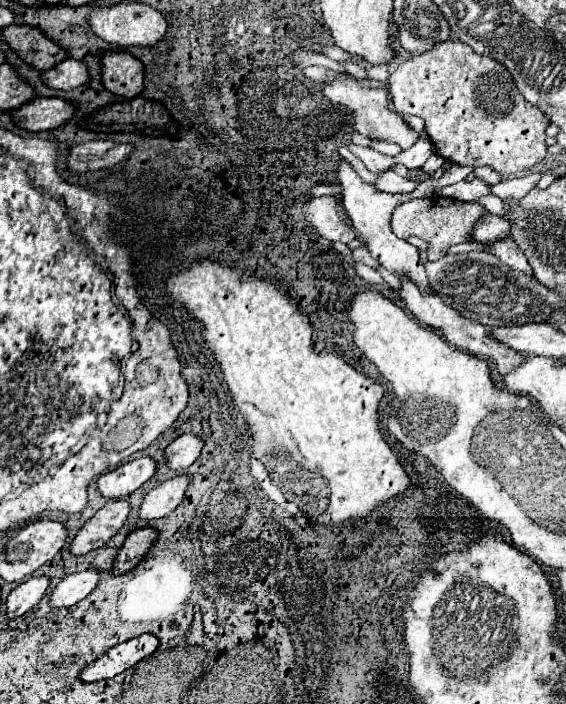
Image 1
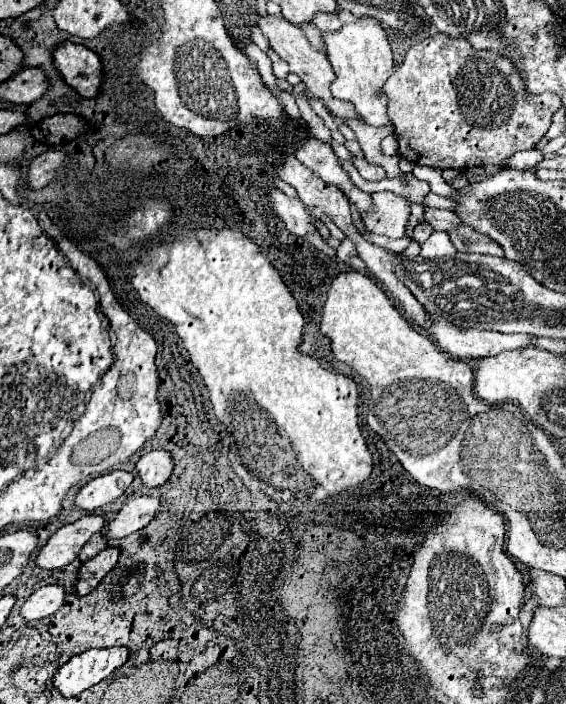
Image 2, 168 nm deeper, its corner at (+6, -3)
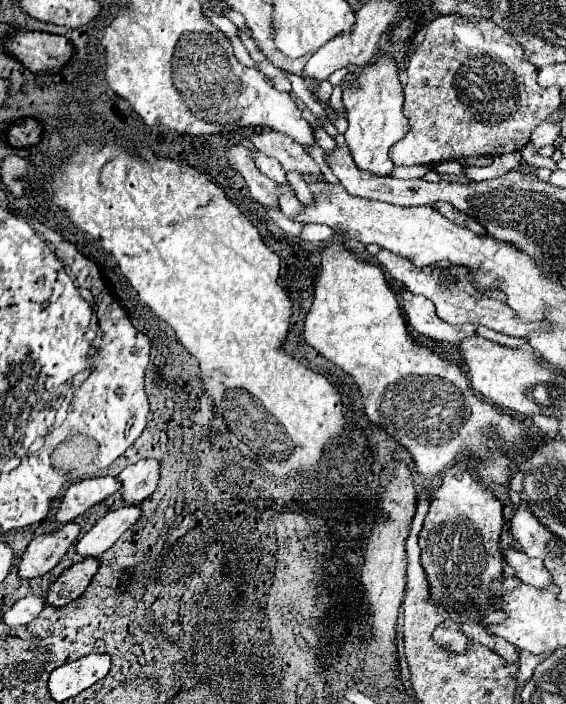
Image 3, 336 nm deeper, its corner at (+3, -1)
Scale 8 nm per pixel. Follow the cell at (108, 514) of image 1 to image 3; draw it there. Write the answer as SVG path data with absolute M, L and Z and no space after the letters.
M67 523L53 533L31 539L19 561L17 575L21 579L31 579L49 573L61 561L67 549L77 541L79 533L81 527L77 523Z

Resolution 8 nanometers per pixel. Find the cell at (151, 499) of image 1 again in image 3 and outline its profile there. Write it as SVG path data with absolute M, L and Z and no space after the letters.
M125 505L121 509L109 511L75 543L75 551L81 557L99 557L121 537L123 531L131 529L139 517L141 517L139 507Z

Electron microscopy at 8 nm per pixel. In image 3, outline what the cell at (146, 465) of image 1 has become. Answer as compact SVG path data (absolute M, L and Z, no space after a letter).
M93 477L69 485L61 495L61 505L55 513L55 521L59 523L73 521L89 507L101 503L103 499L119 491L119 485L121 483L117 483L115 477Z

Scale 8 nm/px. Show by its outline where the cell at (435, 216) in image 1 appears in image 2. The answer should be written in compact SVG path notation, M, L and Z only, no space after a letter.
M390 191L374 193L372 194L372 199L374 201L373 211L380 213L378 217L370 217L370 231L386 235L386 237L402 237L402 235L406 235L406 231L408 231L408 217L410 217L406 199L400 197L400 195L394 195Z

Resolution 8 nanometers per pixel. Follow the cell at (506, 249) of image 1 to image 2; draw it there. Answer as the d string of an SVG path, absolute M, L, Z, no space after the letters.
M460 225L460 227L452 229L448 235L450 235L450 239L452 239L452 243L458 251L504 257L504 251L500 249L500 245L496 241L492 241L490 237L478 233L476 229L470 229L468 225Z

